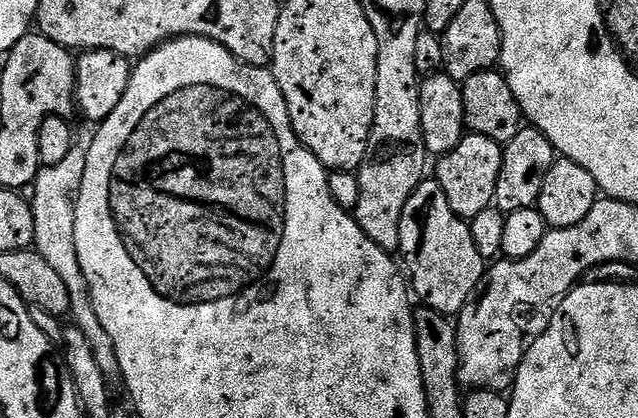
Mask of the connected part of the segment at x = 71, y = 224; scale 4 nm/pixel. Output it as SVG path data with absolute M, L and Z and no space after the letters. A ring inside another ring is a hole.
M75 144L67 157L55 165L40 167L31 186L33 198L33 219L35 220L35 236L33 248L41 254L47 264L58 273L63 284L67 287L71 298L70 319L90 341L91 350L102 371L103 378L108 382L111 390L122 389L125 385L119 358L115 353L115 346L111 336L99 323L95 312L94 302L91 300L90 285L83 275L82 265L79 264L78 249L75 248L75 212L77 211L78 194L82 190L83 175L86 172L87 148Z

